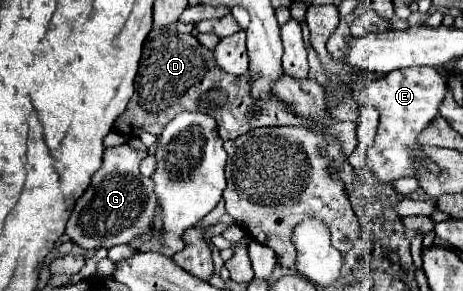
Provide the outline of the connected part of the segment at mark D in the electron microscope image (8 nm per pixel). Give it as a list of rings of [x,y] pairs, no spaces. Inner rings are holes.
[[[153,28],[143,44],[143,58],[135,80],[135,94],[123,116],[115,120],[115,132],[121,136],[137,136],[151,132],[159,136],[163,128],[181,112],[199,110],[217,122],[221,140],[231,140],[259,126],[303,126],[303,118],[287,112],[277,98],[269,102],[249,96],[249,78],[223,74],[215,66],[213,52],[203,48],[193,34],[179,34],[175,28]]]

